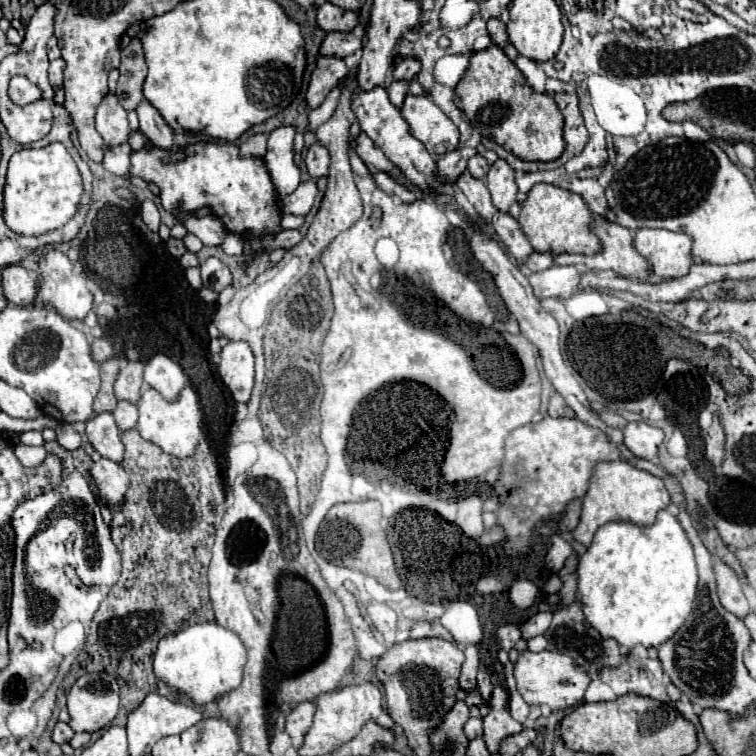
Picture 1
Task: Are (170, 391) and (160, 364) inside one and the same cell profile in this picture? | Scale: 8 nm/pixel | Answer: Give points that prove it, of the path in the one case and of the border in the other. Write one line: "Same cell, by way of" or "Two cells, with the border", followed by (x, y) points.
Same cell, by way of (172, 391), (170, 373)

